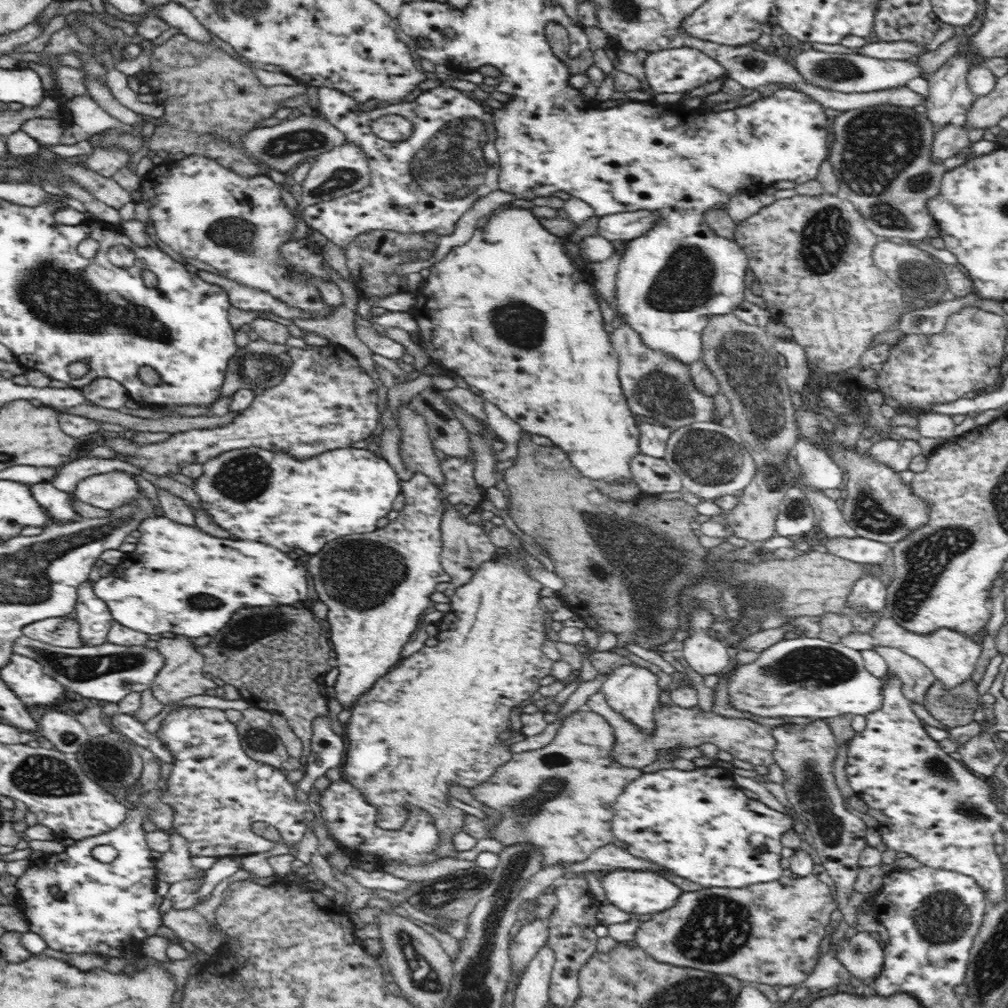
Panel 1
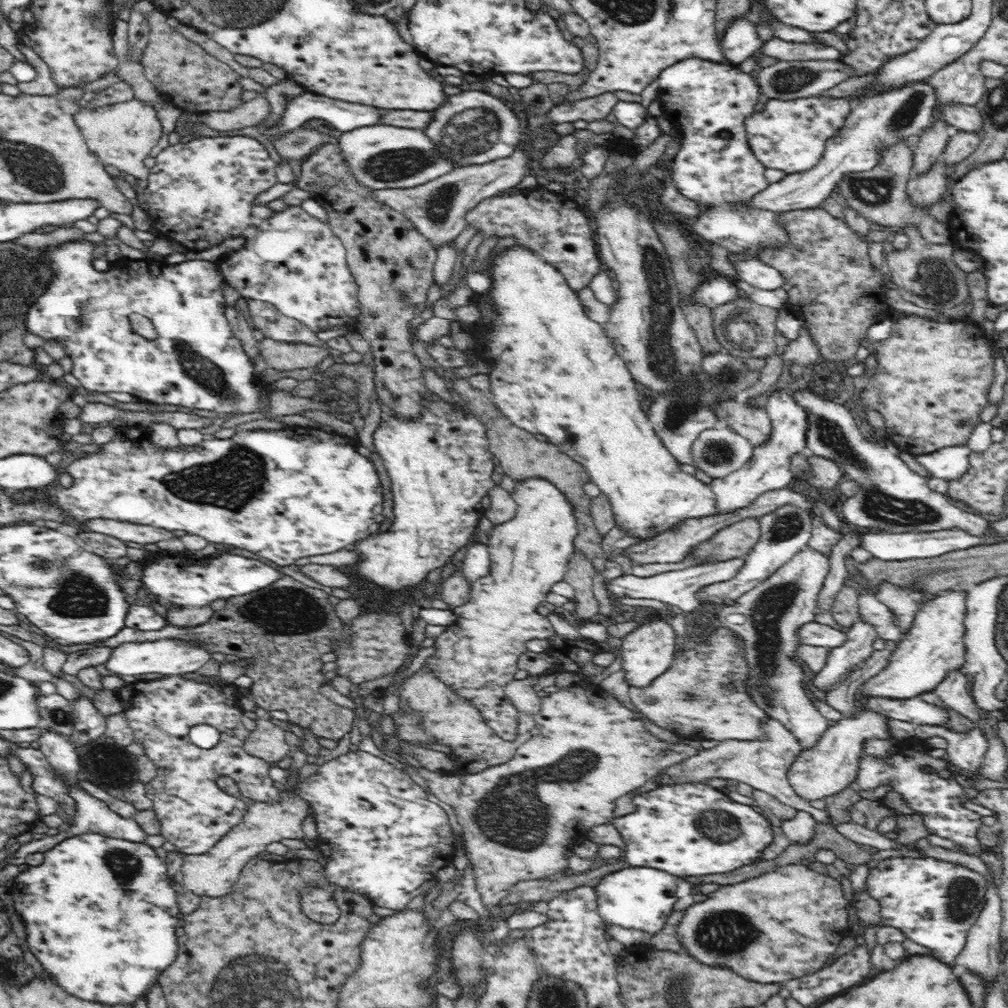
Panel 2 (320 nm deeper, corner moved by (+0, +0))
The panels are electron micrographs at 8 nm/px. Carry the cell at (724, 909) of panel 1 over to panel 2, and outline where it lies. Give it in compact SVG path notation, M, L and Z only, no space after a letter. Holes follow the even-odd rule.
M800 863L778 867L772 872L767 872L766 874L762 874L762 876L757 876L756 878L745 880L744 882L721 886L709 895L710 898L708 898L708 900L704 900L704 902L694 902L685 910L684 918L682 918L680 924L678 924L676 935L678 935L680 943L684 945L686 953L692 955L692 957L696 958L700 963L711 967L715 964L728 966L728 969L732 969L736 974L748 980L764 984L784 984L787 980L803 977L812 974L817 970L821 970L826 967L826 960L831 955L834 955L842 937L848 933L848 913L846 912L846 906L849 900L842 894L842 886L840 885L840 882L828 875L815 872L806 865L801 865Z

